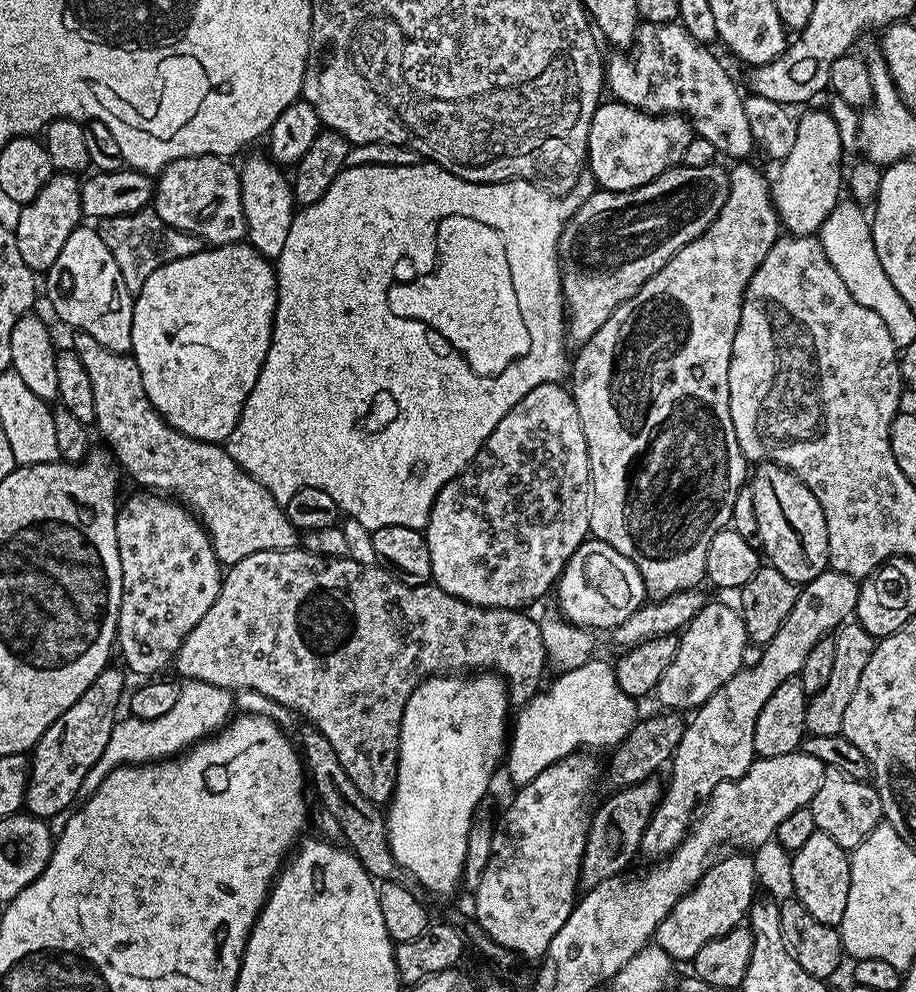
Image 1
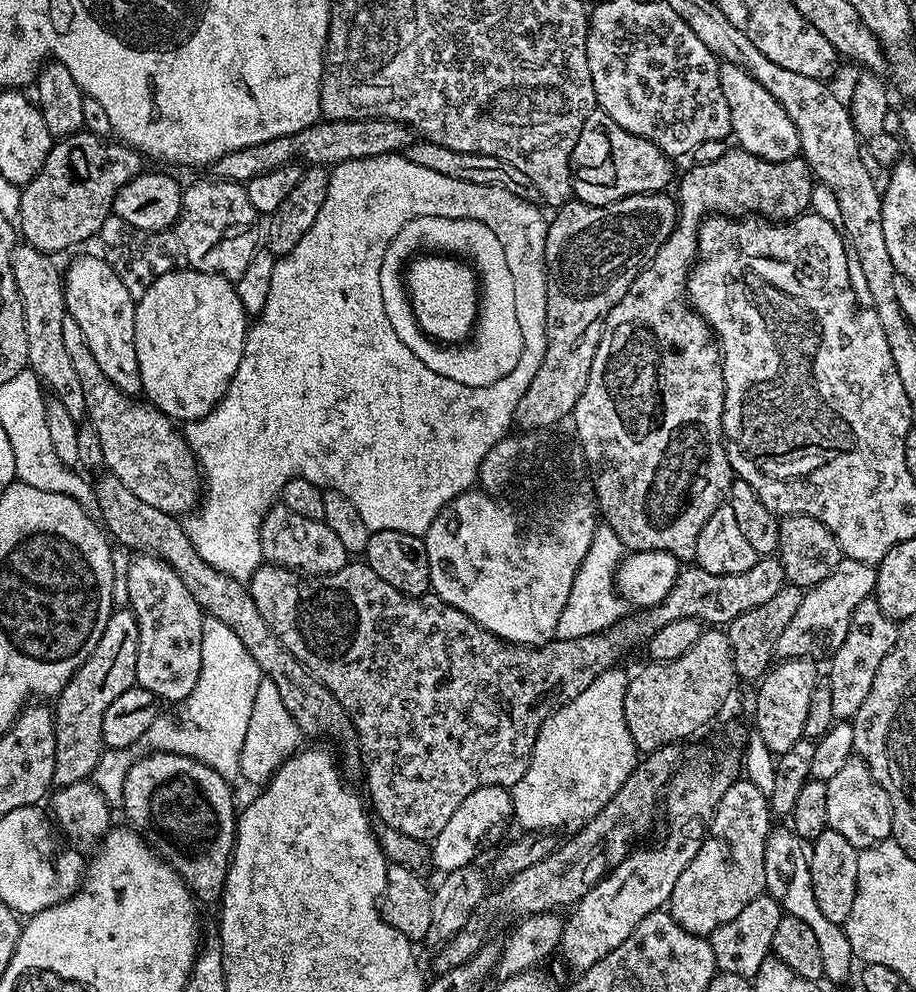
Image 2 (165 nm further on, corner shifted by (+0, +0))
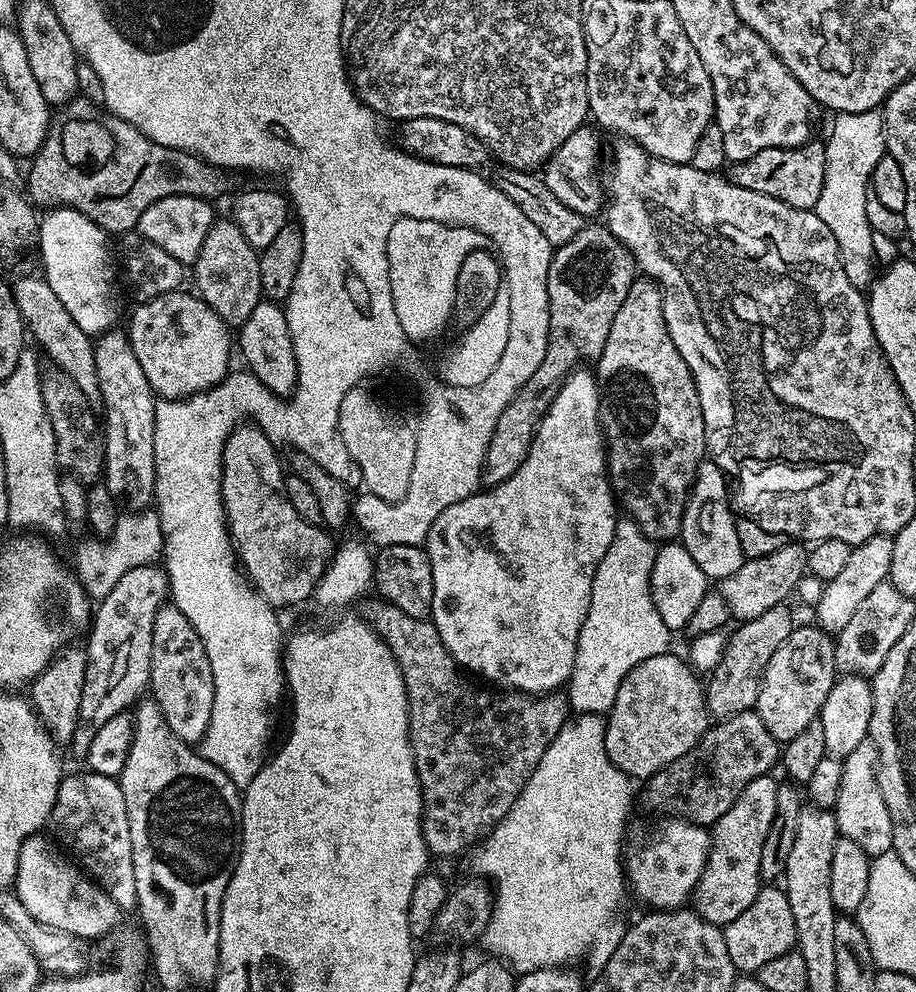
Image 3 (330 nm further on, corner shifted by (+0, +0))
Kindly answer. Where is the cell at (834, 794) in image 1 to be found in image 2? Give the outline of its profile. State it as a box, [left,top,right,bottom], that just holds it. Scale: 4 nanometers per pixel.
[826,754,892,850]

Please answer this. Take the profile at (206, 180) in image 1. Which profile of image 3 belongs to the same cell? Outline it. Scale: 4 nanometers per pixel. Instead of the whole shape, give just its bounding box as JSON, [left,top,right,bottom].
[194,219,262,326]

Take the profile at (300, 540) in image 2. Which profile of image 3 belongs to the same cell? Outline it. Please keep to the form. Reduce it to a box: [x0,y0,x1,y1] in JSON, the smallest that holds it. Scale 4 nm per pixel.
[222,422,334,610]

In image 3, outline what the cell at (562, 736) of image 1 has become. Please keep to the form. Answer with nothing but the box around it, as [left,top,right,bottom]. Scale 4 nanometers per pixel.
[471,712,634,974]

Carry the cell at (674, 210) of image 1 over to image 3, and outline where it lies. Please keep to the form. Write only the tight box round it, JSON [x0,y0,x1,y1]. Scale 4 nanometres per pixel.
[482,223,638,485]

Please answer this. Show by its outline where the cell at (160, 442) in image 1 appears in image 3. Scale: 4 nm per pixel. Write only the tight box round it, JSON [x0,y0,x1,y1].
[10,274,102,406]

